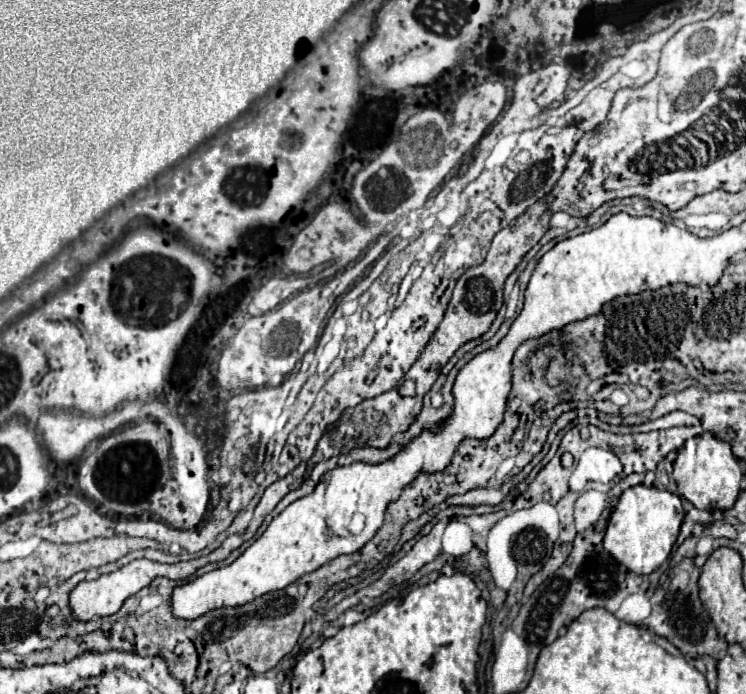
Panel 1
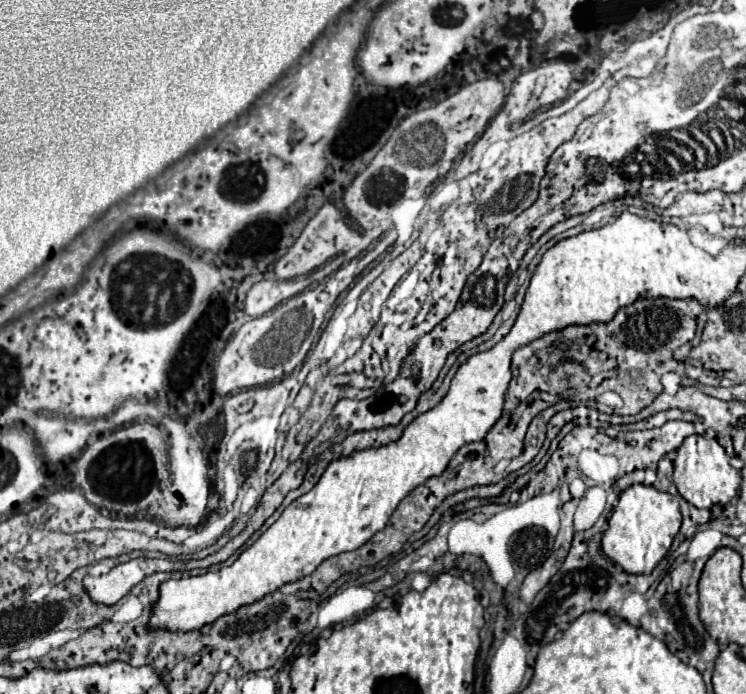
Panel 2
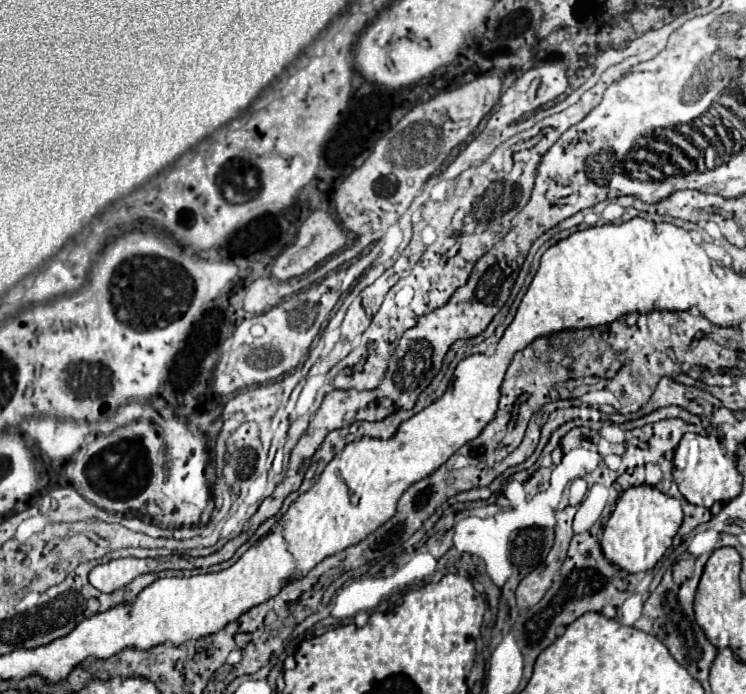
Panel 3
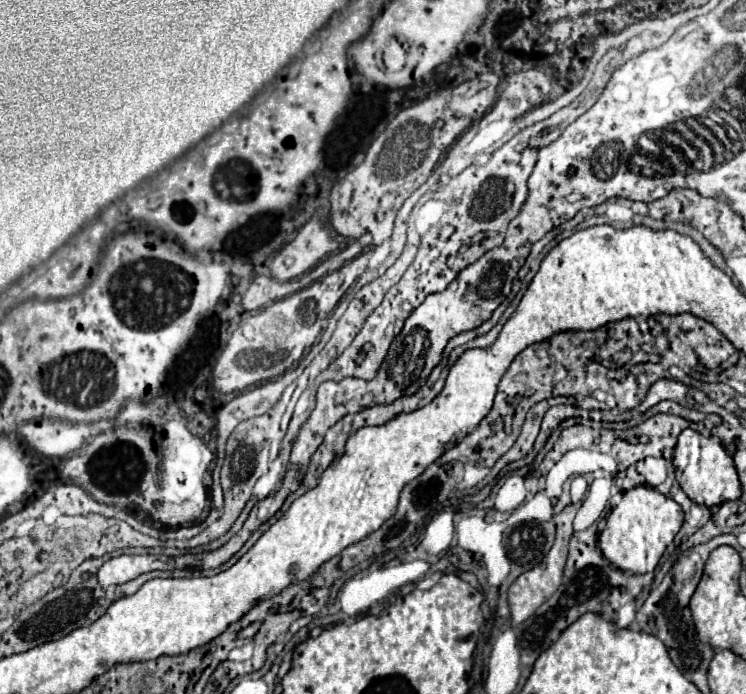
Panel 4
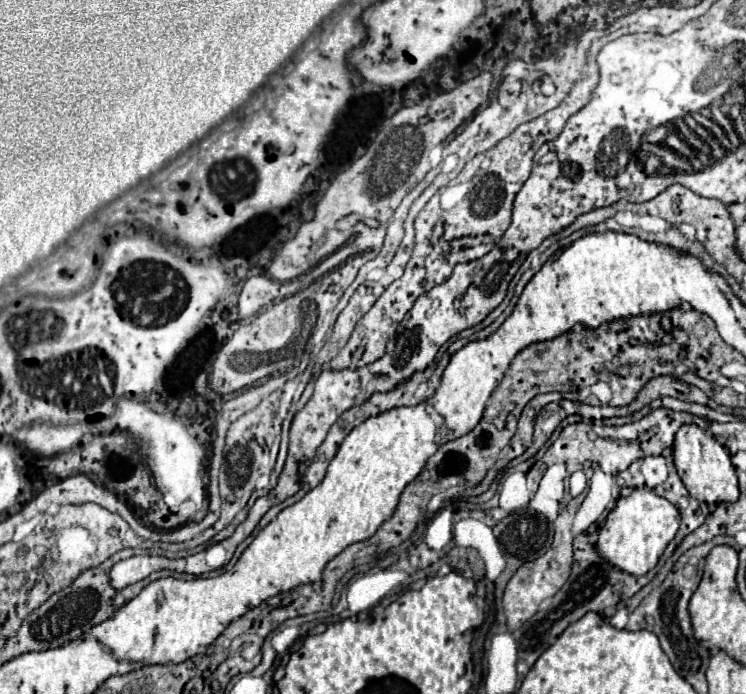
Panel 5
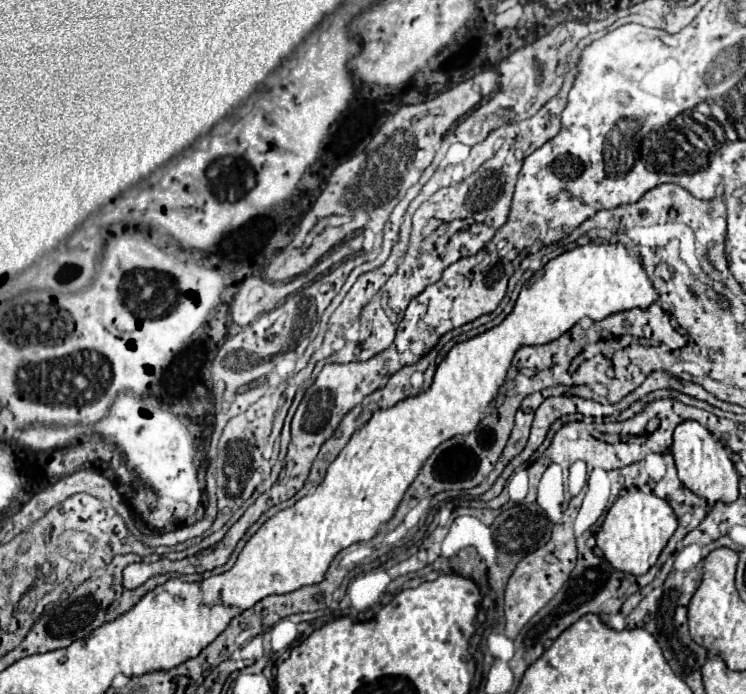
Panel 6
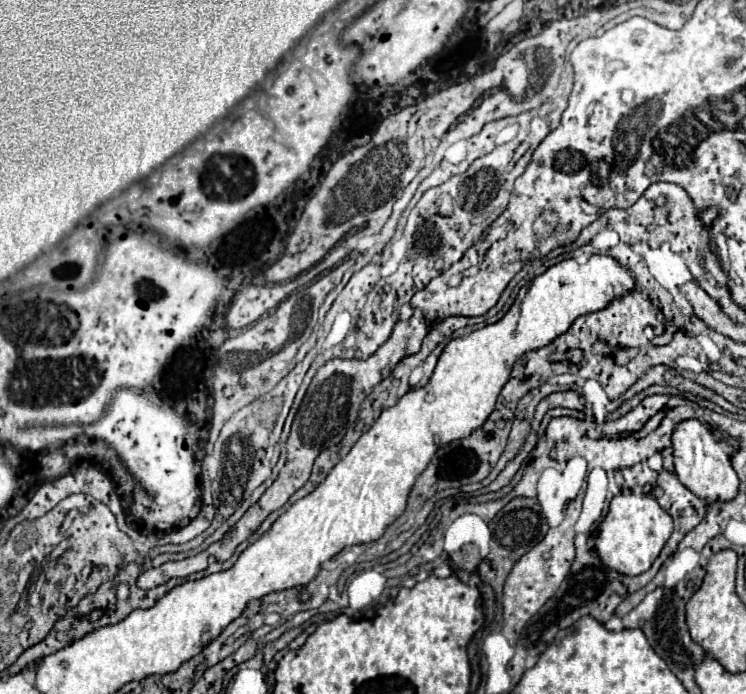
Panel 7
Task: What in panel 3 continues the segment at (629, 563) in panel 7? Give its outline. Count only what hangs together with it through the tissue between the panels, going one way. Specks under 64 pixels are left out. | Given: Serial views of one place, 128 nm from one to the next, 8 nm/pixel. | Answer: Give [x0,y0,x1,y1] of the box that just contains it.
[600,484,682,574]

